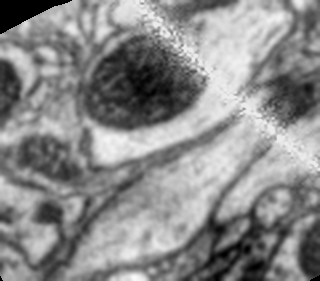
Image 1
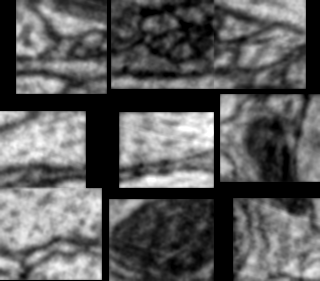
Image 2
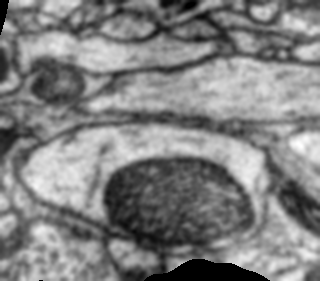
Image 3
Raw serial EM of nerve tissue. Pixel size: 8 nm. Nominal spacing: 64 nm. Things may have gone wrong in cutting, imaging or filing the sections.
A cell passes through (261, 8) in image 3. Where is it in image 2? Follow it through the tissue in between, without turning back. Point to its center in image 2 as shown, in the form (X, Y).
(236, 30)

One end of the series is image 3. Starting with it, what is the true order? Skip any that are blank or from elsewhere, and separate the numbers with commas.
3, 1, 2

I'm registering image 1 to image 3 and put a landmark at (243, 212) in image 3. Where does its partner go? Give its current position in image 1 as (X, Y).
(89, 106)

